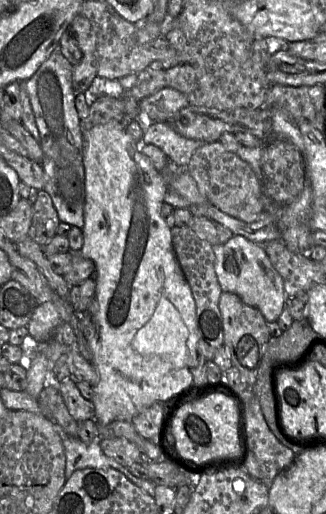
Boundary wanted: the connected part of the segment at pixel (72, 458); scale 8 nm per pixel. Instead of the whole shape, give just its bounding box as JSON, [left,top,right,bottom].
[54,423,156,496]

